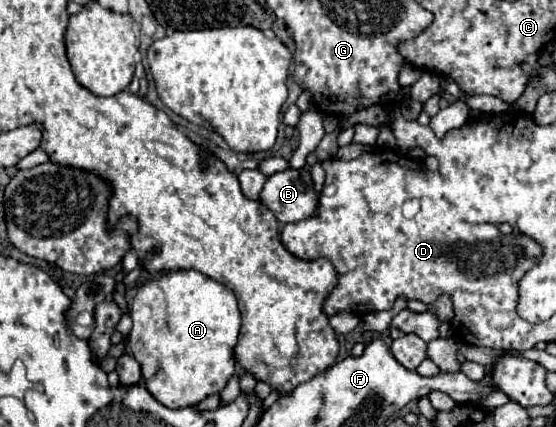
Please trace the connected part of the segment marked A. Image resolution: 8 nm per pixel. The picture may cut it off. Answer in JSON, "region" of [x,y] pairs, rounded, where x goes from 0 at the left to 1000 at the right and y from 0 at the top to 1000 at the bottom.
{"region":[[[338,630],[338,635],[306,635],[291,639],[284,653],[270,653],[259,663],[237,710],[237,780],[234,780],[234,822],[237,836],[255,859],[255,888],[263,911],[284,934],[291,948],[306,958],[349,953],[367,939],[374,925],[396,920],[410,888],[421,878],[421,803],[428,794],[432,770],[432,728],[424,714],[421,686],[385,658],[381,649]]]}

